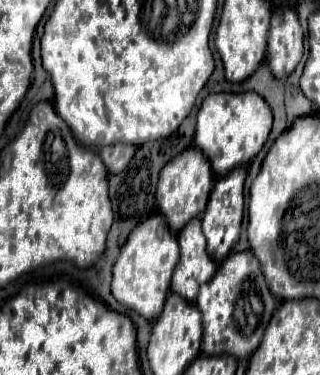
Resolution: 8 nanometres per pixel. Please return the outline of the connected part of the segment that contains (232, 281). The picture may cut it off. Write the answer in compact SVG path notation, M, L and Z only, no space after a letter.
M251 251L231 253L217 269L215 277L201 287L197 297L197 307L203 319L203 343L201 351L205 355L233 355L245 359L257 351L261 345L265 327L277 307L273 295L265 287L261 267Z

